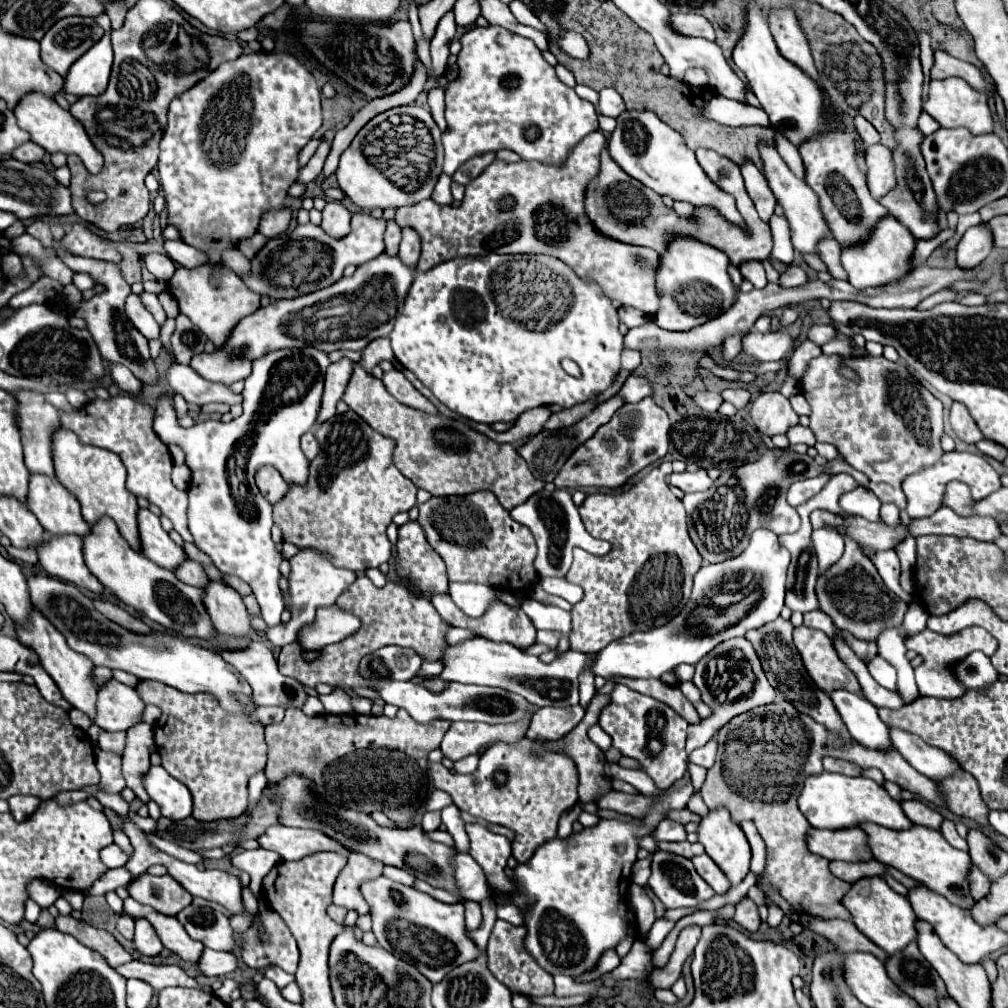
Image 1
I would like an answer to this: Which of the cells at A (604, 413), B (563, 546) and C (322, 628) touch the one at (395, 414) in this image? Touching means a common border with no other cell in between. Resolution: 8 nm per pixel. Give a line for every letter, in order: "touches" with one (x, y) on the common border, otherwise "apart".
A: touches (528, 466)
B: touches (526, 499)
C: apart

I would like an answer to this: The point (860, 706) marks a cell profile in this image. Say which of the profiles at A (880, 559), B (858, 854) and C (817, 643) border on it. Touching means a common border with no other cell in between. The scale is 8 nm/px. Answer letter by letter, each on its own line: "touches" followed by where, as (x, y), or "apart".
A: apart
B: apart
C: touches (849, 691)

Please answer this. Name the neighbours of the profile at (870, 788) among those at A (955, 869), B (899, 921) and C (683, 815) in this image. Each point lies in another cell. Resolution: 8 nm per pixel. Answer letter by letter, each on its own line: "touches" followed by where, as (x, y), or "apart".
A: touches (887, 826)
B: apart
C: apart

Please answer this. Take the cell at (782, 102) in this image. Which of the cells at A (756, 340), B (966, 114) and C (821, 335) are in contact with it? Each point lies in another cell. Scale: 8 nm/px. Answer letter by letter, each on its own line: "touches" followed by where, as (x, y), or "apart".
A: apart
B: apart
C: apart

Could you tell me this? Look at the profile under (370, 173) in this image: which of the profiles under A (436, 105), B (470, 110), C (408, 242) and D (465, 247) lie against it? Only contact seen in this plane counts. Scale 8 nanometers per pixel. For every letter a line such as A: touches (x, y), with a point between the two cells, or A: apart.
A: touches (434, 120)
B: touches (443, 152)
C: apart
D: touches (414, 203)

